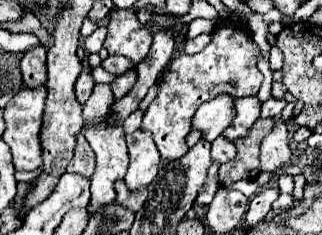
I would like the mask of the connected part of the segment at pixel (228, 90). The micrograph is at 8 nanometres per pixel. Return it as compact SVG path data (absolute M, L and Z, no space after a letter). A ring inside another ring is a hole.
M230 16L230 18L222 18L216 24L216 28L212 30L212 42L202 52L194 56L184 54L182 58L174 58L170 62L168 70L160 76L160 90L154 102L148 106L148 112L144 114L144 122L142 122L142 128L152 134L162 158L176 160L184 156L184 152L188 150L184 138L190 132L192 114L198 110L200 104L220 94L242 98L258 92L264 78L256 68L258 56L260 56L260 48L254 40L250 40L244 22Z

